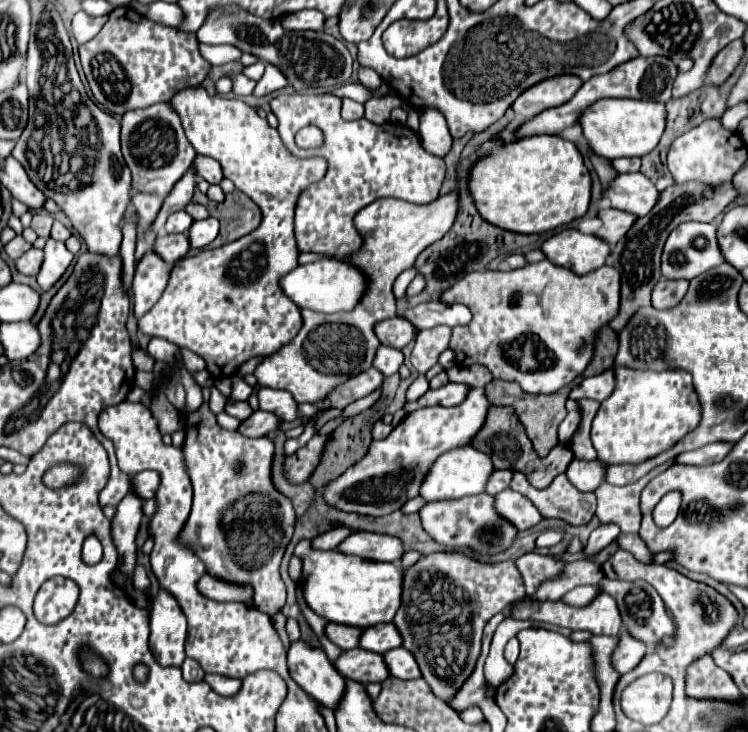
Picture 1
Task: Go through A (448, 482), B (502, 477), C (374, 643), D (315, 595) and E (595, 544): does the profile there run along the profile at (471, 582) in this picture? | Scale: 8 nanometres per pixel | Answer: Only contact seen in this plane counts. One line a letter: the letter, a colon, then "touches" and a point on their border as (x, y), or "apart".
A: apart
B: apart
C: touches (399, 632)
D: touches (401, 595)
E: apart

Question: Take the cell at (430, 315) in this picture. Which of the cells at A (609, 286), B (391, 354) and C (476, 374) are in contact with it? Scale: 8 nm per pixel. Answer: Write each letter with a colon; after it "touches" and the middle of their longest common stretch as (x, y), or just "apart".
A: touches (465, 305)
B: apart
C: apart

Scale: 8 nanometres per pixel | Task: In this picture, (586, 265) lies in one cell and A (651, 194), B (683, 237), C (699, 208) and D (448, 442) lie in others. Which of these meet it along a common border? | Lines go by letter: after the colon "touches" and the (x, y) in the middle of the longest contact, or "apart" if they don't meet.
A: apart
B: apart
C: touches (608, 255)
D: apart

